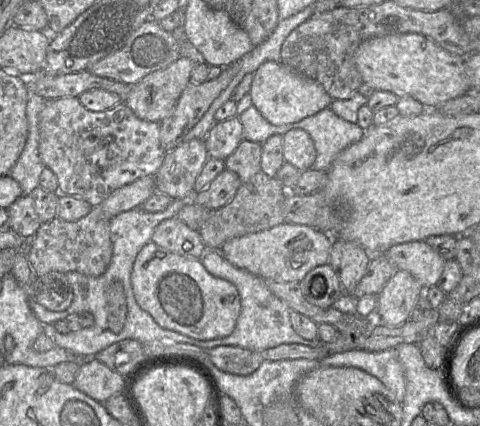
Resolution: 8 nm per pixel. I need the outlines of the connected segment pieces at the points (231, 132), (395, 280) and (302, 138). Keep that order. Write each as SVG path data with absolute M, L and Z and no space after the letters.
M237 115L216 121L205 138L208 156L225 160L243 139L243 125Z
M397 270L377 294L376 320L387 326L406 322L424 291L410 272Z
M294 128L283 135L284 161L304 172L312 168L316 149L310 135L303 129Z

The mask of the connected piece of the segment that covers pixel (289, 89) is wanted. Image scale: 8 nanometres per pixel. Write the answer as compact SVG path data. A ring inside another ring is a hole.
M266 61L253 73L249 95L261 115L273 125L298 122L329 108L333 99L317 81L302 76L277 61Z

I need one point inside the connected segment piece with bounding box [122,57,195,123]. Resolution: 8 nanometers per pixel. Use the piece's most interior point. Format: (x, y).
(153, 98)

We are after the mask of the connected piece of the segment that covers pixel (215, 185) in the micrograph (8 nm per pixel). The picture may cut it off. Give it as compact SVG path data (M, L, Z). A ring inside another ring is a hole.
M225 169L200 193L194 194L190 201L211 210L218 210L233 200L239 186L238 175Z

